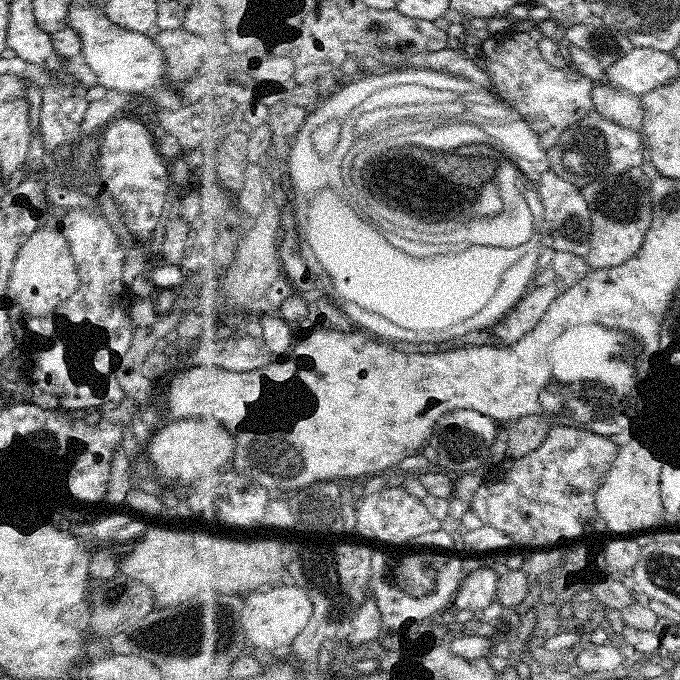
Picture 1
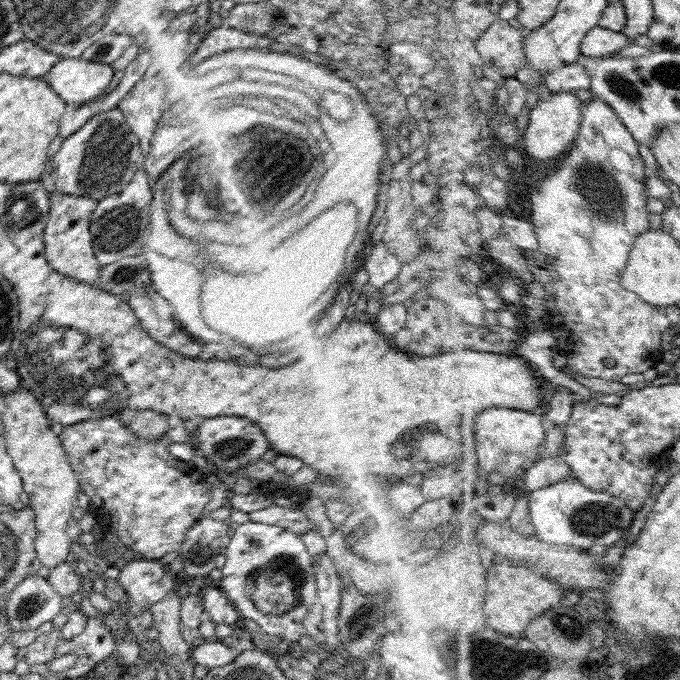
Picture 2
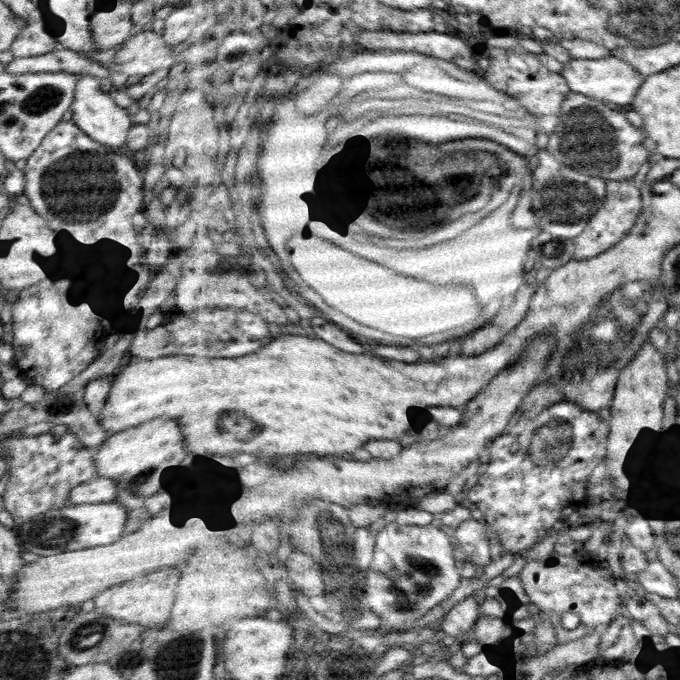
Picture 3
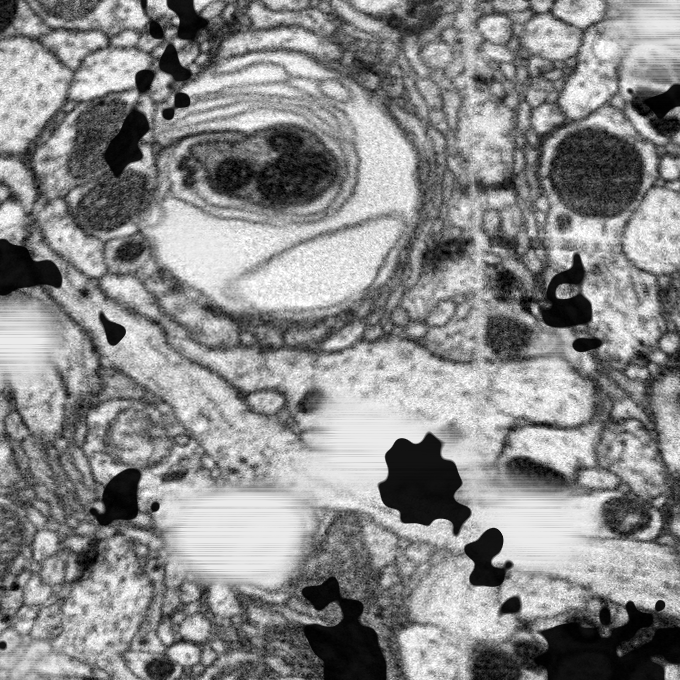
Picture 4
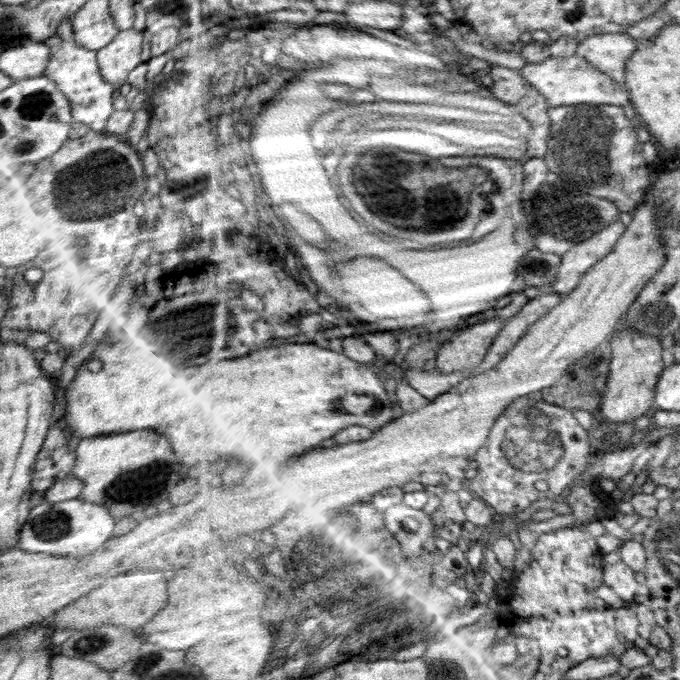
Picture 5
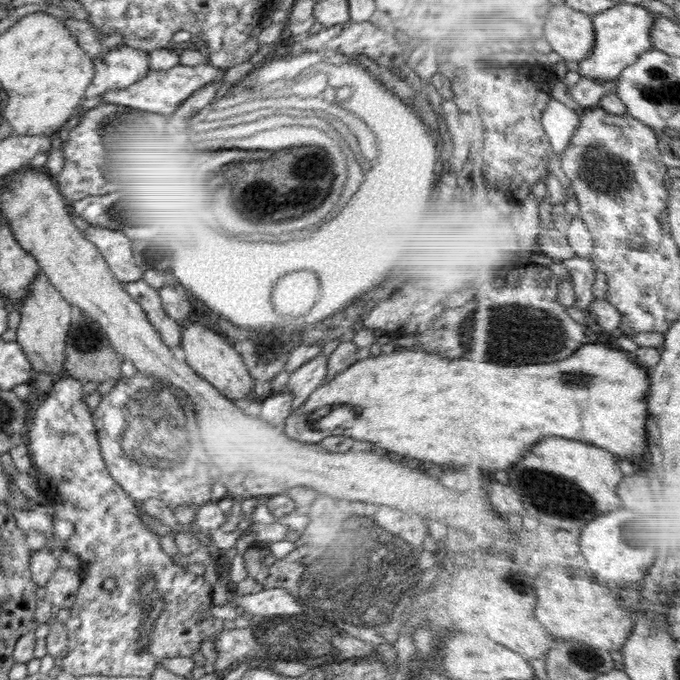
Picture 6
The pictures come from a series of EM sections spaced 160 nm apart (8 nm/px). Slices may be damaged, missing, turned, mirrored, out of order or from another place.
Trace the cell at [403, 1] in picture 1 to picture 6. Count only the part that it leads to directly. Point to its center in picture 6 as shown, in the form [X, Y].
[333, 10]

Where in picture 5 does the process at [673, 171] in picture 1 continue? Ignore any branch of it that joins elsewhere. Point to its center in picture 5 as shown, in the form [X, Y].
[669, 84]

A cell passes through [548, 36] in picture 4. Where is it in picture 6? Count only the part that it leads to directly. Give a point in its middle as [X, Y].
[573, 35]

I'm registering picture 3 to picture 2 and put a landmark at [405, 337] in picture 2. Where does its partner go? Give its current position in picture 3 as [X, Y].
[251, 340]

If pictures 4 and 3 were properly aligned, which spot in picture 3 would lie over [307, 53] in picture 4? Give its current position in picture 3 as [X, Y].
[356, 43]

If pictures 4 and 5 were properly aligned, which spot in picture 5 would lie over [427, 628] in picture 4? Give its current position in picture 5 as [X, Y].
[255, 621]

